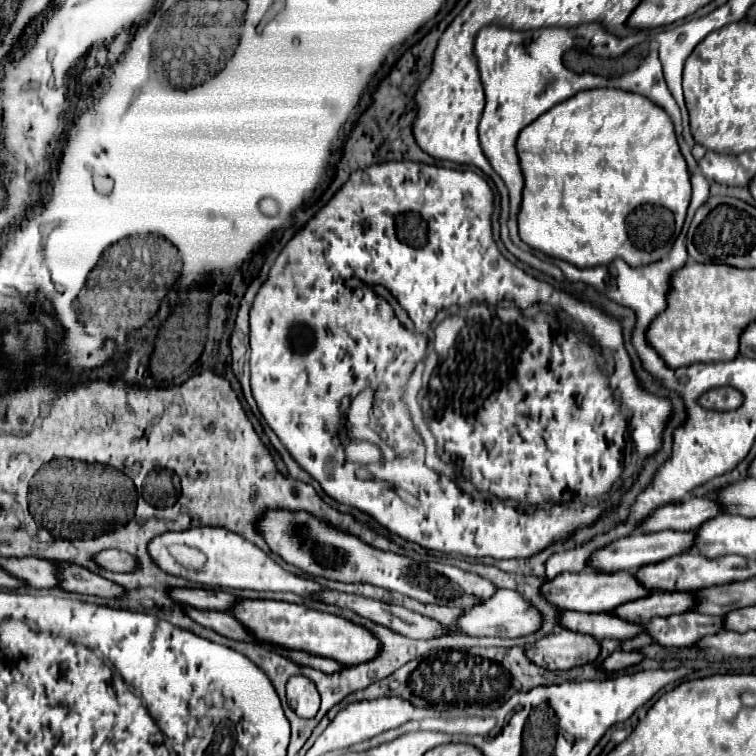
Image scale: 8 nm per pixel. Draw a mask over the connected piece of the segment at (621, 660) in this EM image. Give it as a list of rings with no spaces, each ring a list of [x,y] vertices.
[[[613,652],[611,656],[607,656],[603,662],[599,662],[599,668],[605,672],[613,672],[613,670],[621,670],[627,668],[635,662],[639,662],[643,656],[637,652]]]

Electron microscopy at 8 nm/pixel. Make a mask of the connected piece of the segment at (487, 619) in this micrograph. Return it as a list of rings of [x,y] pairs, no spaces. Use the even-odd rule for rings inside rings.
[[[497,590],[487,602],[479,602],[473,610],[463,612],[457,618],[457,628],[469,636],[499,636],[499,638],[517,638],[529,632],[535,632],[541,626],[541,614],[529,606],[529,602],[515,590]]]

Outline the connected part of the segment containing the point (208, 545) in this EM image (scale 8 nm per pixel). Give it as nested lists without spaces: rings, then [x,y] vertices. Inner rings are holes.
[[[199,526],[199,528],[189,528],[189,530],[183,530],[183,532],[163,532],[155,538],[151,538],[151,542],[147,544],[147,550],[149,550],[151,560],[161,570],[165,570],[167,574],[181,576],[189,582],[197,582],[197,584],[213,586],[213,588],[239,588],[239,590],[249,588],[249,590],[257,590],[257,592],[295,592],[295,594],[301,594],[301,596],[321,590],[321,586],[317,582],[299,578],[291,572],[285,572],[277,562],[273,562],[255,544],[247,542],[239,534],[229,532],[225,528]],[[173,544],[183,544],[183,546],[191,546],[191,548],[201,550],[207,558],[205,564],[199,570],[191,570],[191,568],[181,566],[169,552],[169,548]]]

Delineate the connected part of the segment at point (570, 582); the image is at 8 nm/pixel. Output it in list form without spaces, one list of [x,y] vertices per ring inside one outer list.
[[[597,570],[589,572],[563,572],[555,576],[553,580],[545,580],[541,586],[541,594],[547,602],[553,606],[559,606],[561,610],[577,610],[577,612],[611,612],[623,602],[629,602],[633,598],[643,598],[645,594],[651,594],[651,590],[639,586],[635,576],[631,572],[617,572],[617,574],[603,574]]]

